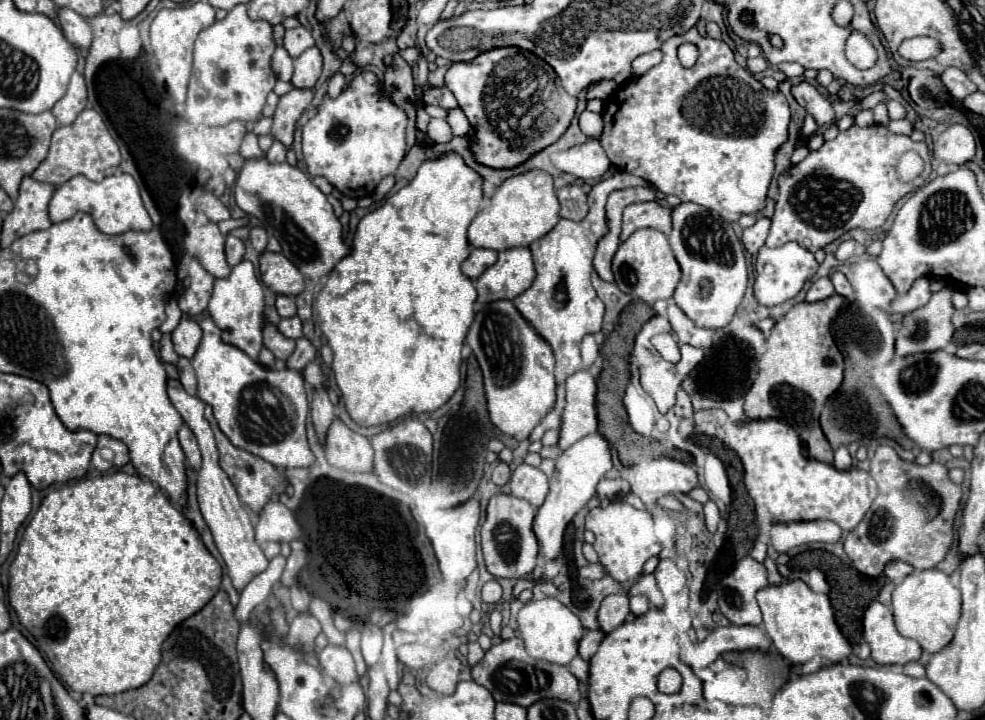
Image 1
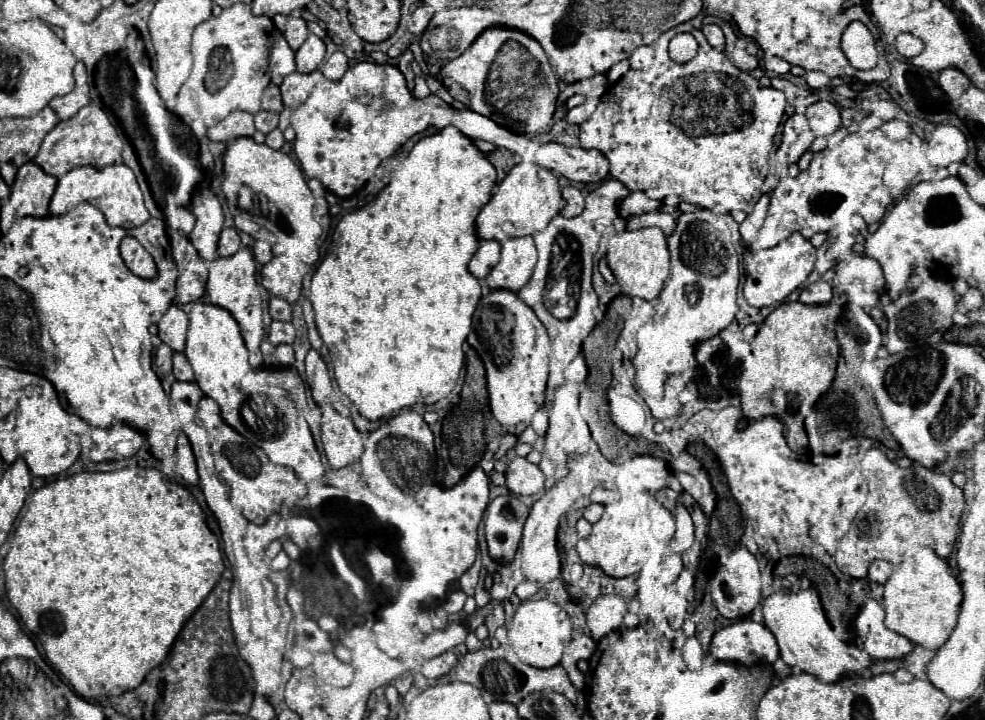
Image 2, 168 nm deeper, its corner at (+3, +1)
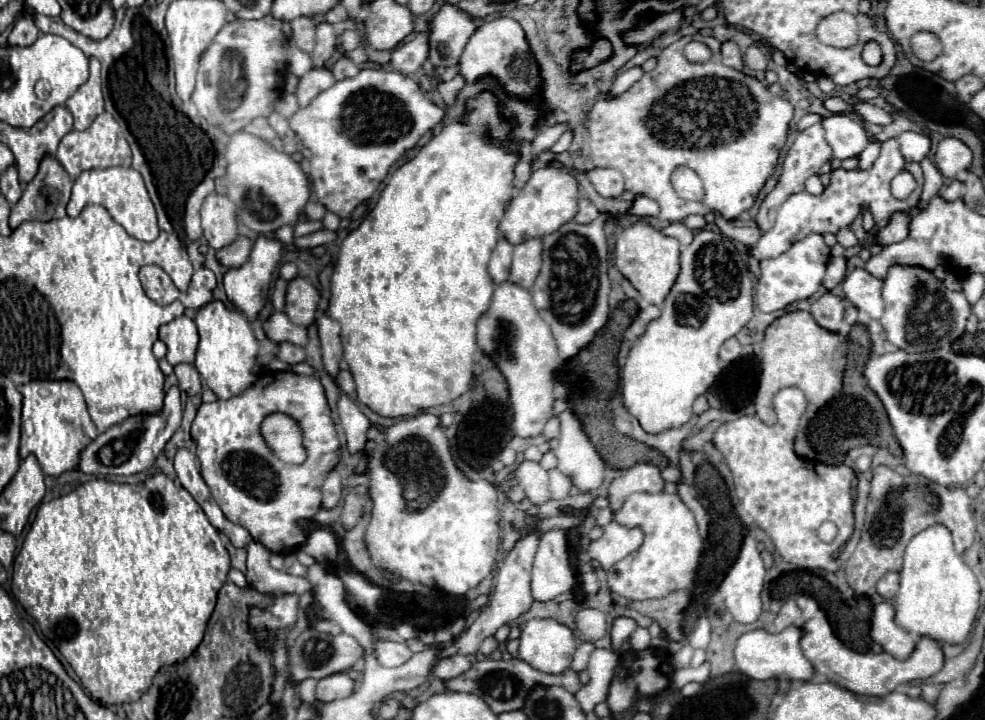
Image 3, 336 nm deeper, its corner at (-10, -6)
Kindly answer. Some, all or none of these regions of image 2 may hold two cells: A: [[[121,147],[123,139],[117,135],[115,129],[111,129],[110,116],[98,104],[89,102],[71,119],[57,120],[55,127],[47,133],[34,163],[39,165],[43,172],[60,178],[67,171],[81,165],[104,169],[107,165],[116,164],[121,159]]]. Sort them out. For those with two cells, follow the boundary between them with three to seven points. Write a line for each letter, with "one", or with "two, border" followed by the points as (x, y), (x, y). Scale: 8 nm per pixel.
A: one

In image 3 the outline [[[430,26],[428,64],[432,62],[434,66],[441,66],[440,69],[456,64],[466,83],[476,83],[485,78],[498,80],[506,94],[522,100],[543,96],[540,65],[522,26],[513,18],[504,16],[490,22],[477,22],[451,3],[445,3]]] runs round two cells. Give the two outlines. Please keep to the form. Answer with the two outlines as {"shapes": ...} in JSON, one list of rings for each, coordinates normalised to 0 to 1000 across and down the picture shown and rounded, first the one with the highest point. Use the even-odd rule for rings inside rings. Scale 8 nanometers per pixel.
{"shapes":[[[[452,4],[443,18],[436,39],[435,89],[452,93],[464,90],[473,61],[485,40],[486,31],[474,18]]],[[[507,24],[497,31],[486,31],[485,40],[473,61],[467,81],[466,103],[473,115],[483,115],[486,110],[506,111],[510,125],[518,133],[540,139],[551,133],[551,106],[548,90],[534,54],[528,32],[517,24]]]]}

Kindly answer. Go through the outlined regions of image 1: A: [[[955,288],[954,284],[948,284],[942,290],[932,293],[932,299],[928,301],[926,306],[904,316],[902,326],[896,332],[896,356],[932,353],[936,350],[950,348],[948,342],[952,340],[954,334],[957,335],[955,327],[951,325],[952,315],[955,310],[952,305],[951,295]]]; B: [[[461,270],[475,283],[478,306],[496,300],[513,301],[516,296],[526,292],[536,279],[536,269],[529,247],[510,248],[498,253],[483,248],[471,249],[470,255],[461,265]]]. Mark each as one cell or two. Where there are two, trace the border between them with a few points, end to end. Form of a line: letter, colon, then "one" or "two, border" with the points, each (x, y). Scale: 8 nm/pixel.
A: one
B: two, border (498, 253), (495, 261), (474, 282)

